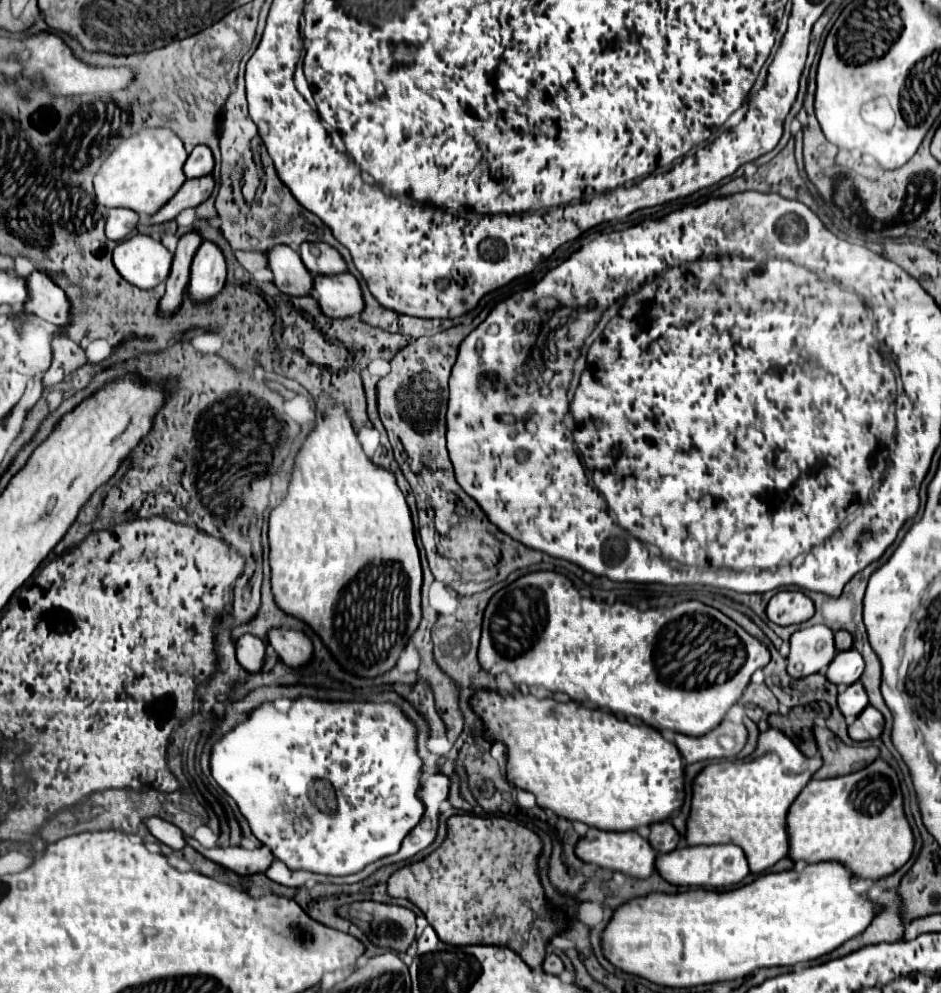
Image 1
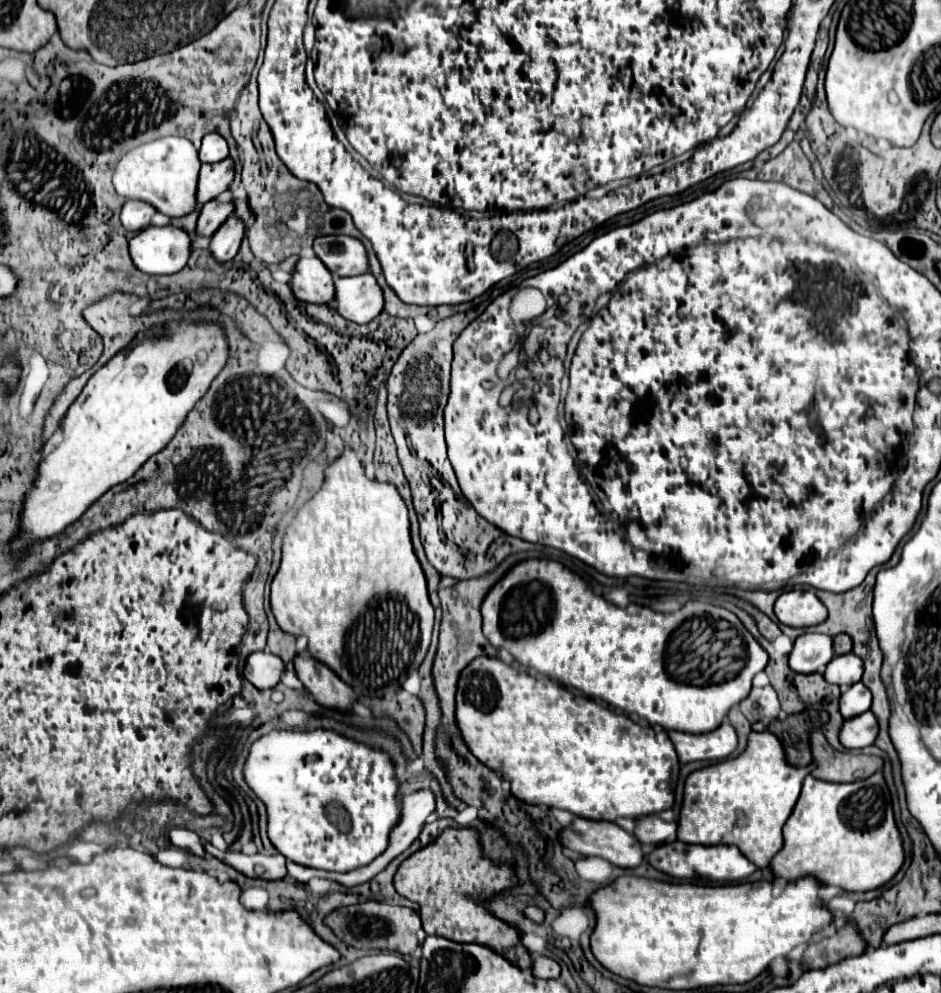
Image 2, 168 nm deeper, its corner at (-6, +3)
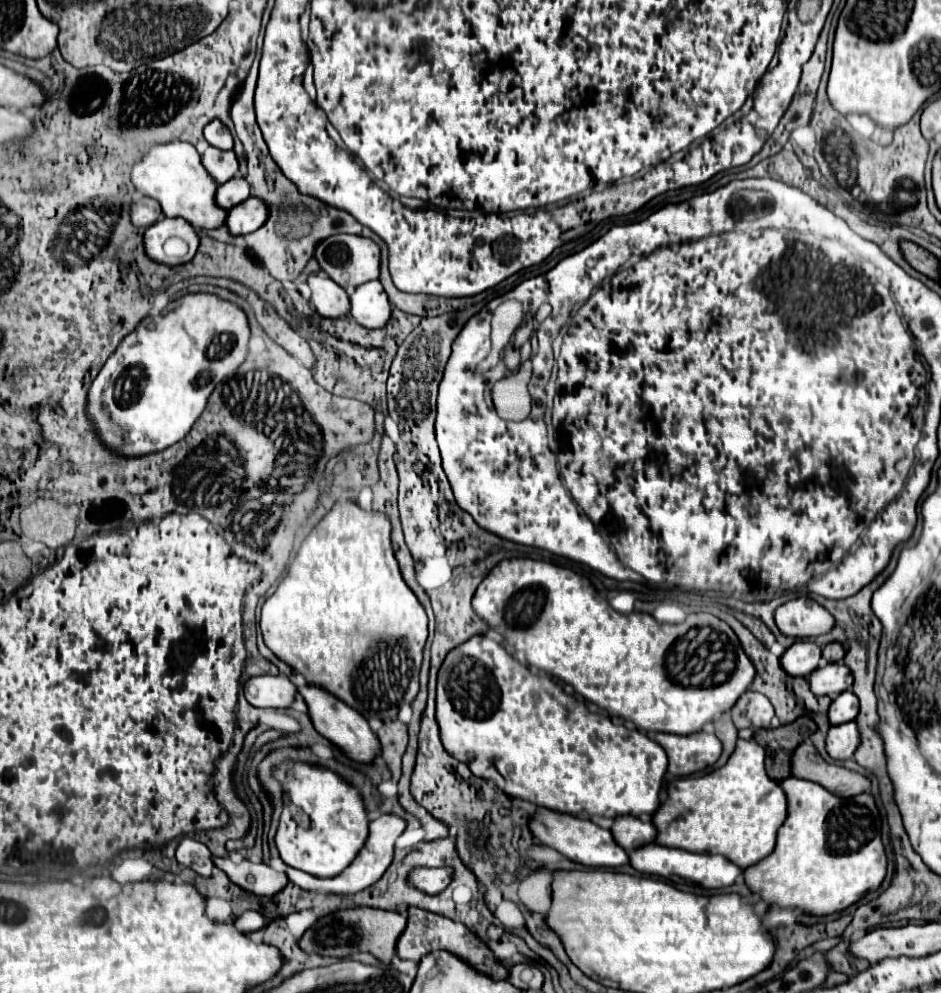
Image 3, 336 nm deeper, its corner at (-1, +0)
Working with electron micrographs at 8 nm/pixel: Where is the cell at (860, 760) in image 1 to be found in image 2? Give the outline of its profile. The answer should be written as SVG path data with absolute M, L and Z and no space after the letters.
M814 730L810 742L812 742L812 756L816 760L816 768L812 770L812 776L818 780L854 782L872 776L884 764L880 756L836 752L828 744L822 730Z

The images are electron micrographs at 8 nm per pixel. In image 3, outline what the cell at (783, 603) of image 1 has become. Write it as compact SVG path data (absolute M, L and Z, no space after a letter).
M803 595L783 603L775 613L777 627L789 637L817 637L833 629L833 615L811 597Z

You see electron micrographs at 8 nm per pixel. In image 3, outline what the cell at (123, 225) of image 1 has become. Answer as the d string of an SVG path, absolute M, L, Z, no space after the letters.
M141 197L131 205L131 221L135 227L151 227L163 215L159 203L151 197Z

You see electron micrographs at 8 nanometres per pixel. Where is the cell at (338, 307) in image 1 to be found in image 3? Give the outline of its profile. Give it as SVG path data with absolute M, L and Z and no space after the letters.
M369 281L361 287L357 287L351 295L351 311L349 317L353 317L357 323L369 329L377 329L387 325L391 317L391 303L387 299L387 293L379 281Z

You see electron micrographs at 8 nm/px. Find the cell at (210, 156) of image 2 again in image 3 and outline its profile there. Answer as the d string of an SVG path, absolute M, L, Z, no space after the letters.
M213 119L207 127L205 127L205 139L209 145L219 147L219 149L233 149L233 137L231 131L227 129L225 123L221 123L219 119Z

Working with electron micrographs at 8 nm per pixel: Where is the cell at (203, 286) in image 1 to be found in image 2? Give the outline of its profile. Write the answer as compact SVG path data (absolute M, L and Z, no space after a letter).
M230 216L212 236L212 244L210 244L212 258L218 264L226 264L236 256L242 238L244 238L244 224L236 216Z

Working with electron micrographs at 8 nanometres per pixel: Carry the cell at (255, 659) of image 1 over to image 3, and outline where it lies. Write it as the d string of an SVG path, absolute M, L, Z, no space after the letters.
M261 675L245 683L245 699L253 707L271 707L271 709L289 709L295 701L297 687L285 675Z

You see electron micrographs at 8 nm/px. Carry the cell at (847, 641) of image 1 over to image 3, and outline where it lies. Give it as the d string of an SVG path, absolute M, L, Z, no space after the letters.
M829 643L829 645L825 645L825 649L823 649L823 659L829 661L829 663L841 661L843 655L845 655L845 649L843 649L841 643Z

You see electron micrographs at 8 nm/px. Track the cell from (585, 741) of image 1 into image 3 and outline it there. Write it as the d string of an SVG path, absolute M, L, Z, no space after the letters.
M475 635L449 651L437 673L437 723L445 751L467 763L471 773L491 779L509 797L531 801L539 807L579 817L653 815L667 771L667 755L661 745L637 729L613 725L609 717L591 713L585 703L567 695L549 677L533 675L513 659L497 641Z

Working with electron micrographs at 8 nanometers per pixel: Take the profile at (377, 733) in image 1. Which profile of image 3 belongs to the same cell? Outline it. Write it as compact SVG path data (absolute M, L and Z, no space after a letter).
M283 763L275 769L275 777L289 793L289 803L301 807L309 819L297 823L291 815L291 807L285 803L275 835L281 859L289 867L301 869L315 877L327 879L339 875L355 859L369 831L369 819L359 791L329 769L307 763Z

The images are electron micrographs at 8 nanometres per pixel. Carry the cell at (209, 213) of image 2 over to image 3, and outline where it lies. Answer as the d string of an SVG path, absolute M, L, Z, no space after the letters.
M233 177L217 189L217 205L223 209L231 209L243 203L249 195L251 195L251 185L247 183L247 179Z

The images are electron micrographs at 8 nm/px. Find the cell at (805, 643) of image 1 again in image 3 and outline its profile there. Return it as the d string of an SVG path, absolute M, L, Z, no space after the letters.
M795 641L781 657L781 667L791 677L809 677L821 661L821 649L813 641Z

